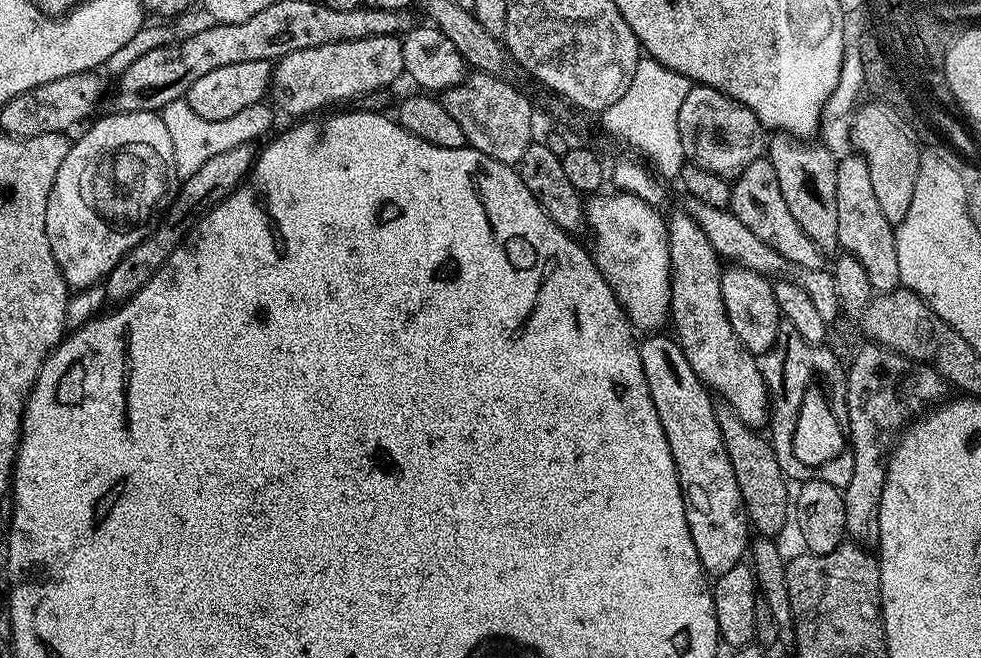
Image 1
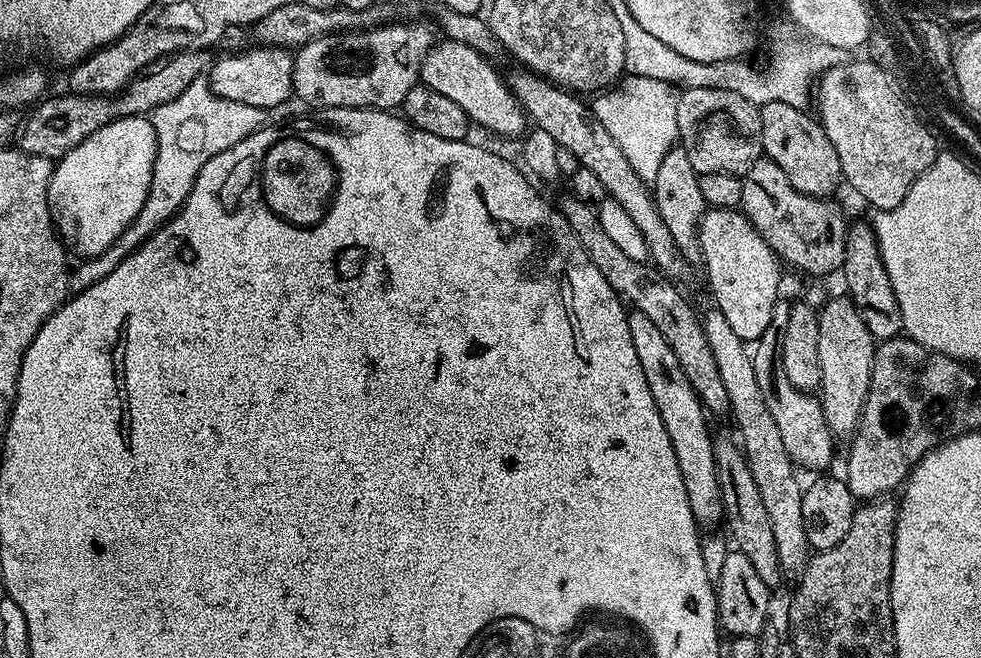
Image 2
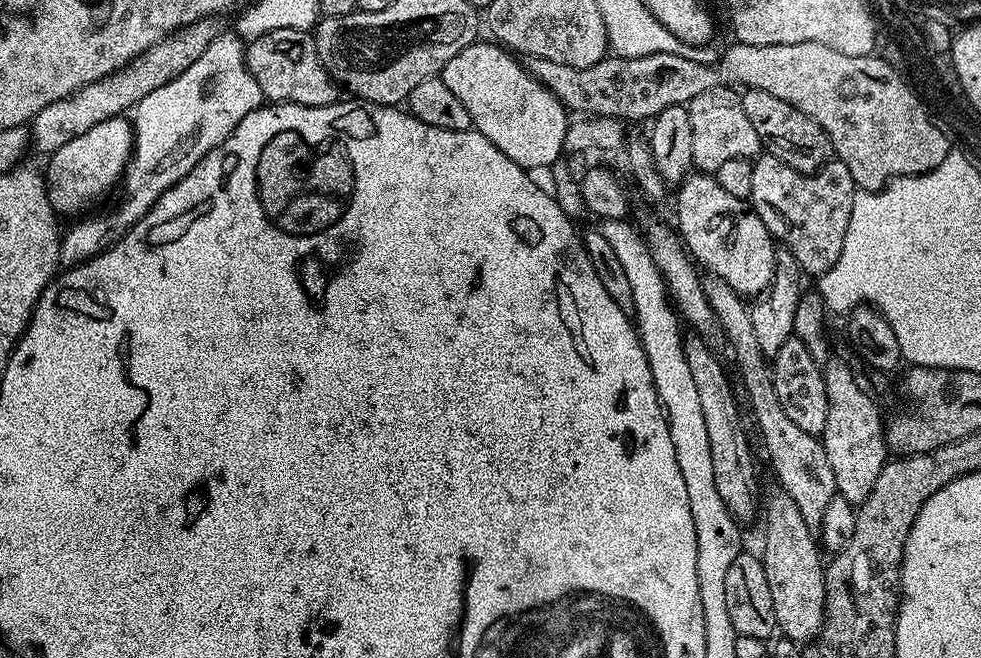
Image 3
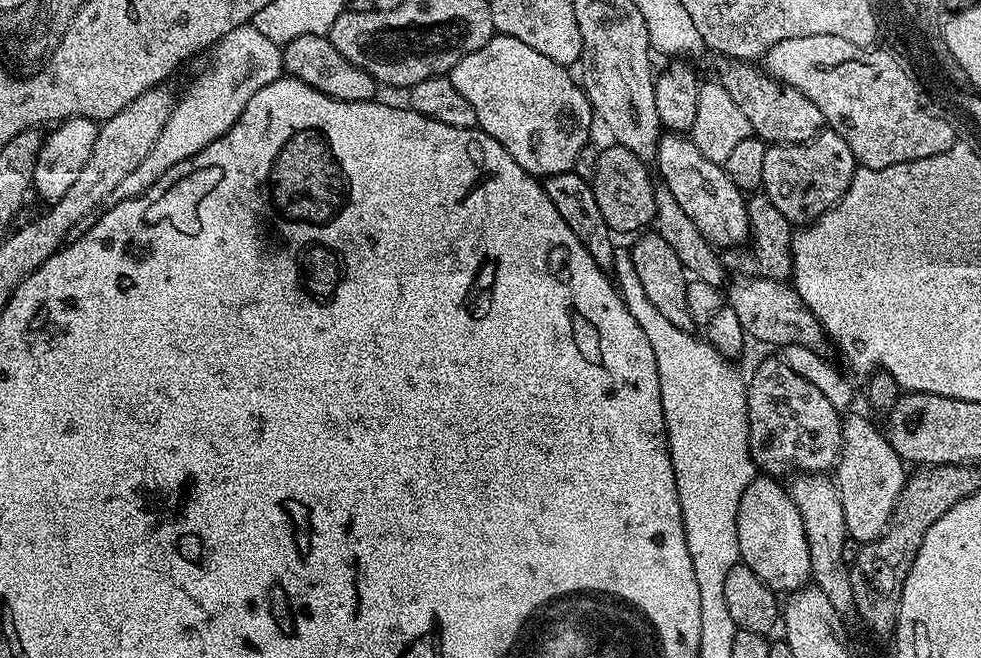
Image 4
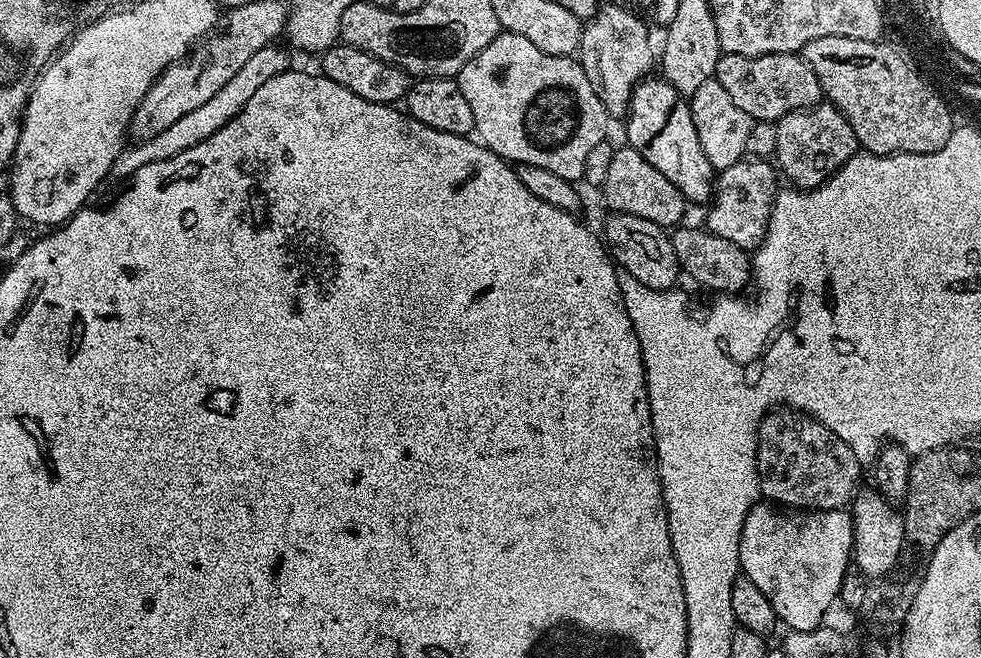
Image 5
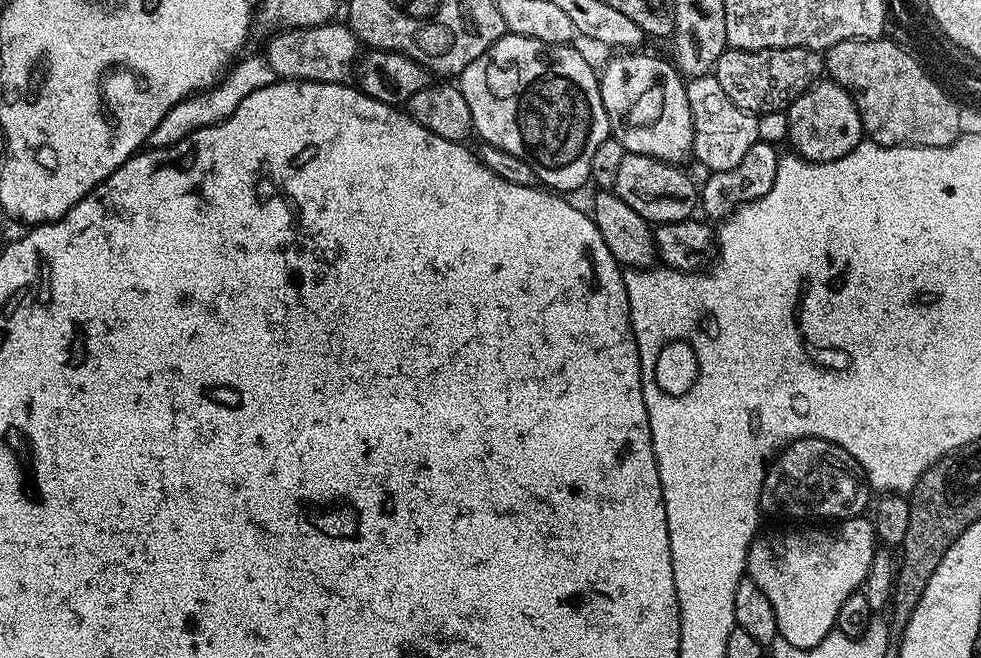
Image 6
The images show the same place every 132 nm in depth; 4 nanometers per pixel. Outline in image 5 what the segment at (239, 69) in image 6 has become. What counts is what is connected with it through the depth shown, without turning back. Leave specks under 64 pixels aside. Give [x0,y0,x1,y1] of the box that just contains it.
[111,46,290,178]

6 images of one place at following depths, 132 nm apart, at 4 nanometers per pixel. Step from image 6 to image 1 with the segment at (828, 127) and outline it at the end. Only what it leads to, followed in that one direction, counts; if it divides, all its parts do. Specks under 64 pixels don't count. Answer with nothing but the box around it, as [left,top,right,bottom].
[730,158,821,268]

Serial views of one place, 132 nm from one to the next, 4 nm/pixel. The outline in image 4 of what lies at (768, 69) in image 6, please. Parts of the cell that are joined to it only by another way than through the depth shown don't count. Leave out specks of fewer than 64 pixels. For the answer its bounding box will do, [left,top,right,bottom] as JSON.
[718,58,826,145]

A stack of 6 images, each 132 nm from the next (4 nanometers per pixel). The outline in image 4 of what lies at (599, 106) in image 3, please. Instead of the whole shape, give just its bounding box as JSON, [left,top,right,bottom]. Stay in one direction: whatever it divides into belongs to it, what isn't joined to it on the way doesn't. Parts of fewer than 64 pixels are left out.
[762,34,958,168]

